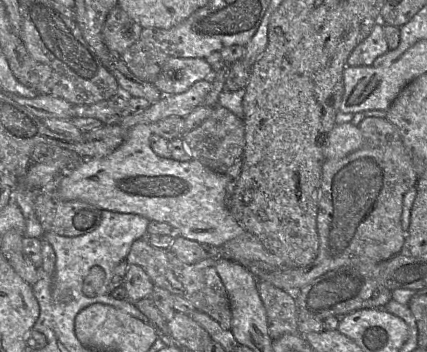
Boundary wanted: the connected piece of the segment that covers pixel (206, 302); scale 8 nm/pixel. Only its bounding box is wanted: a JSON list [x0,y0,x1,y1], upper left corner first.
[126,239,231,330]

